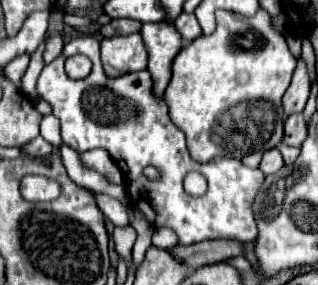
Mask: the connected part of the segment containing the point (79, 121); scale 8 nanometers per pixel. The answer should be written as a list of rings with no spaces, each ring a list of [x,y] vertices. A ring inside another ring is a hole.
[[[81,36],[69,40],[63,48],[63,56],[43,68],[37,80],[37,96],[51,104],[53,116],[61,122],[61,138],[67,146],[77,152],[105,148],[111,158],[119,162],[131,206],[137,208],[153,228],[171,228],[181,246],[211,238],[233,238],[239,242],[253,242],[257,238],[253,202],[263,186],[265,174],[259,168],[249,168],[241,160],[227,156],[213,158],[209,164],[195,162],[189,154],[185,134],[169,118],[165,98],[153,94],[149,70],[111,78],[101,66],[99,40]],[[71,52],[85,54],[93,62],[93,70],[87,78],[71,80],[67,76],[63,62]],[[149,164],[161,170],[161,180],[153,182],[143,176],[143,168]],[[193,170],[201,172],[207,180],[209,188],[203,196],[189,196],[183,188],[185,176]]]

